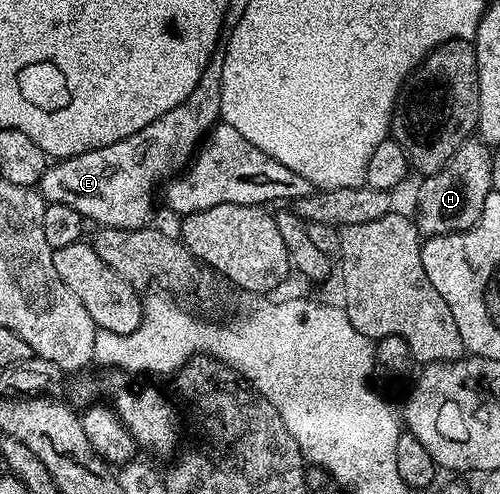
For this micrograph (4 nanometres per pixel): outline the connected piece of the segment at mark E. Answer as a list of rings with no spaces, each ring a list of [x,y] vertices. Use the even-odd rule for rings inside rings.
[[[215,58],[202,72],[196,90],[192,90],[192,94],[188,94],[188,98],[184,102],[180,102],[180,106],[168,110],[168,114],[156,118],[156,122],[144,126],[144,130],[140,130],[112,146],[88,150],[84,154],[68,156],[51,163],[36,185],[37,191],[42,193],[42,198],[47,204],[60,203],[63,206],[70,206],[87,221],[95,220],[95,225],[103,228],[147,227],[151,223],[150,215],[154,212],[154,191],[157,190],[158,183],[160,183],[160,188],[163,182],[169,181],[175,175],[176,170],[185,169],[206,133],[219,123],[222,115],[220,110],[221,89],[222,61]]]

